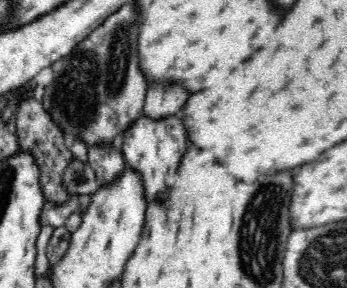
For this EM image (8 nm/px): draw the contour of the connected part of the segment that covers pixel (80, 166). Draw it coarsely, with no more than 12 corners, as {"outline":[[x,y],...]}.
{"outline":[[73,156],[62,173],[72,195],[92,194],[99,185],[89,162]]}

